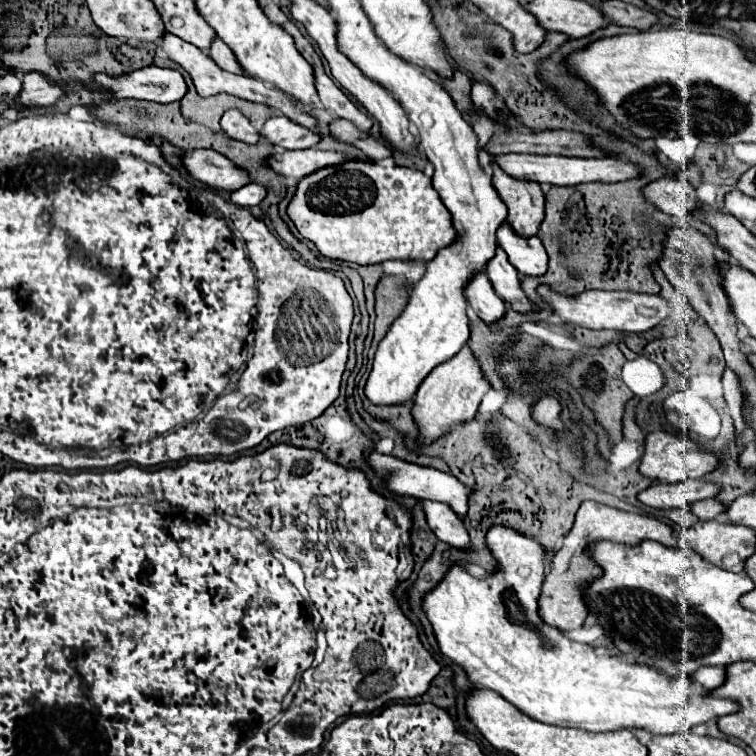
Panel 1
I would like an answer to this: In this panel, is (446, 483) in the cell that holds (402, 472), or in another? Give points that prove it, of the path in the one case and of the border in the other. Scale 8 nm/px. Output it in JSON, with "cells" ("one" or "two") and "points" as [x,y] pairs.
{"cells":"one","points":[[433,476]]}

